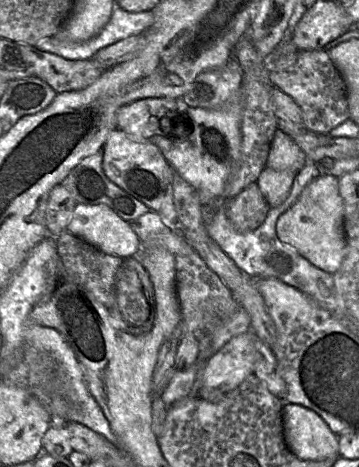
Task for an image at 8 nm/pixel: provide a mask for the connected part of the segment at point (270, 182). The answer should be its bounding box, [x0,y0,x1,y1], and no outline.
[256,168,297,208]

